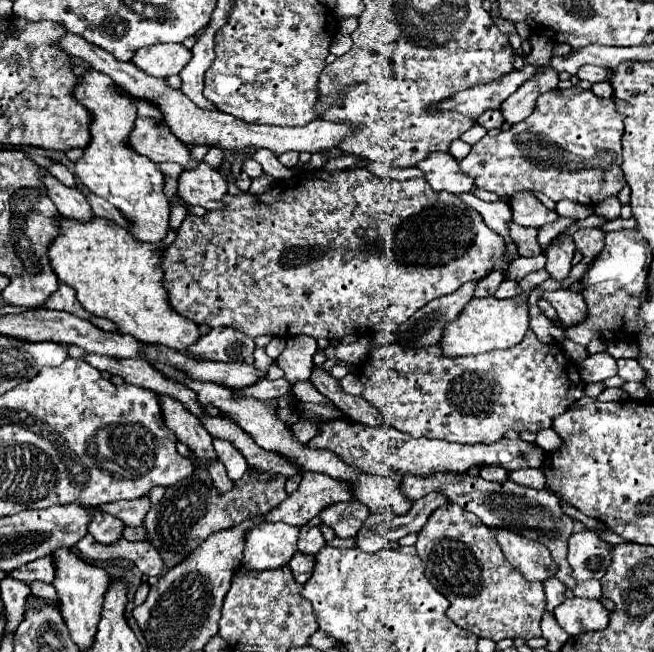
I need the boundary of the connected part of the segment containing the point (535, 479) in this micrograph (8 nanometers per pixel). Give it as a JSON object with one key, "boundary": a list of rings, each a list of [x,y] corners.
{"boundary":[[[518,469],[518,471],[510,471],[510,479],[520,483],[520,485],[526,485],[526,487],[532,487],[532,489],[544,489],[544,483],[546,483],[546,477],[540,469]]]}

